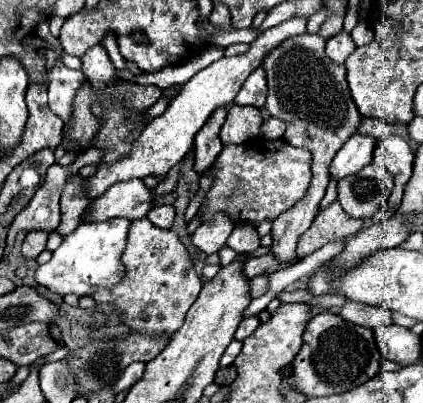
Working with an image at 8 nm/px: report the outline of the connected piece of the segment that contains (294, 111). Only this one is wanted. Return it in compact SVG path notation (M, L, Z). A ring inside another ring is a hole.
M301 34L287 38L263 60L261 66L267 72L269 88L265 110L285 122L285 140L291 146L307 148L313 154L313 180L303 200L299 200L295 208L279 214L273 220L271 252L281 263L288 263L295 258L297 240L311 226L319 210L319 202L325 196L331 160L335 158L335 152L339 152L339 148L345 144L345 140L357 132L361 124L361 114L349 94L345 66L337 66L325 56L325 40L319 34Z

